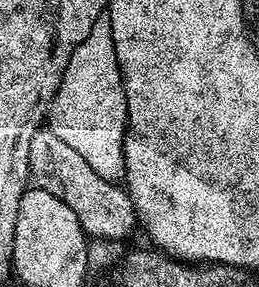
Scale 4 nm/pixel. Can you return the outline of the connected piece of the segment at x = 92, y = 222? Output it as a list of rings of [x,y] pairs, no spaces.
[[[39,129],[30,140],[29,153],[30,177],[33,184],[66,201],[70,209],[84,226],[84,234],[89,237],[97,235],[100,239],[124,239],[132,230],[137,230],[138,220],[132,198],[128,196],[123,186],[113,180],[98,177],[86,161],[82,161],[79,153],[74,153],[66,141],[54,137],[54,133],[47,129]]]

